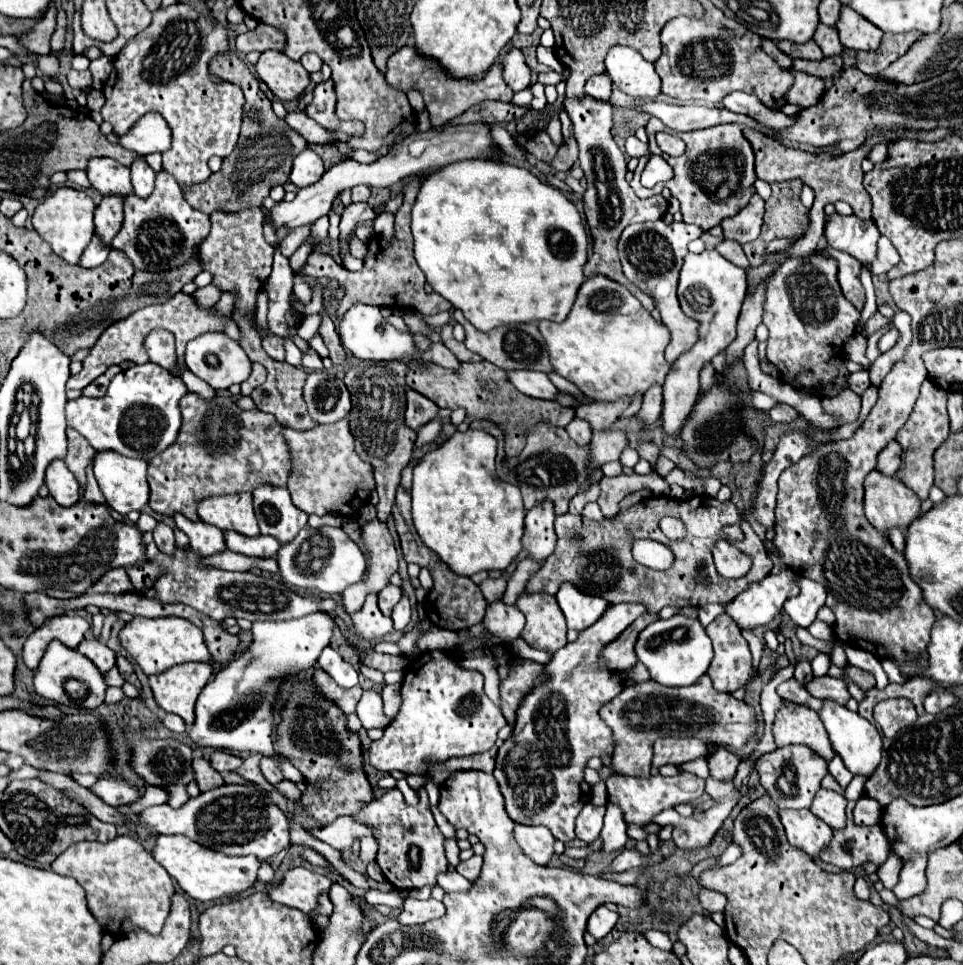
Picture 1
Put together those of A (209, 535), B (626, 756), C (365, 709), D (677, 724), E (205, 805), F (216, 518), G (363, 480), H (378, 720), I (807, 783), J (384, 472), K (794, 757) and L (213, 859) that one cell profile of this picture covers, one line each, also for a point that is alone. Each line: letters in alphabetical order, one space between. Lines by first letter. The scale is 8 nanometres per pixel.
A
B D
C H
E
F
G
I K
J
L

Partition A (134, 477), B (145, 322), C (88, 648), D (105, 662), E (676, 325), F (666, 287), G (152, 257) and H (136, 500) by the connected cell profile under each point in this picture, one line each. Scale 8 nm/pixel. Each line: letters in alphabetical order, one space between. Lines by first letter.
A H
B
C D
E F
G

